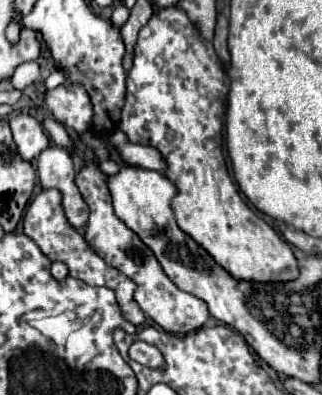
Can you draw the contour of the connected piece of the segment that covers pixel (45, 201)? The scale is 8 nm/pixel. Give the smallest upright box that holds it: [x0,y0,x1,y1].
[24,189,144,327]

